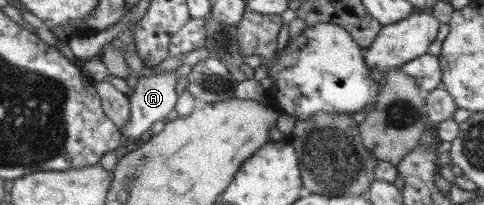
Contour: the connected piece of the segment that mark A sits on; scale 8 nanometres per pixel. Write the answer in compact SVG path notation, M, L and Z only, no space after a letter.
M175 71L141 75L129 98L131 118L120 128L124 139L141 139L151 133L155 121L164 121L174 115L177 75Z

